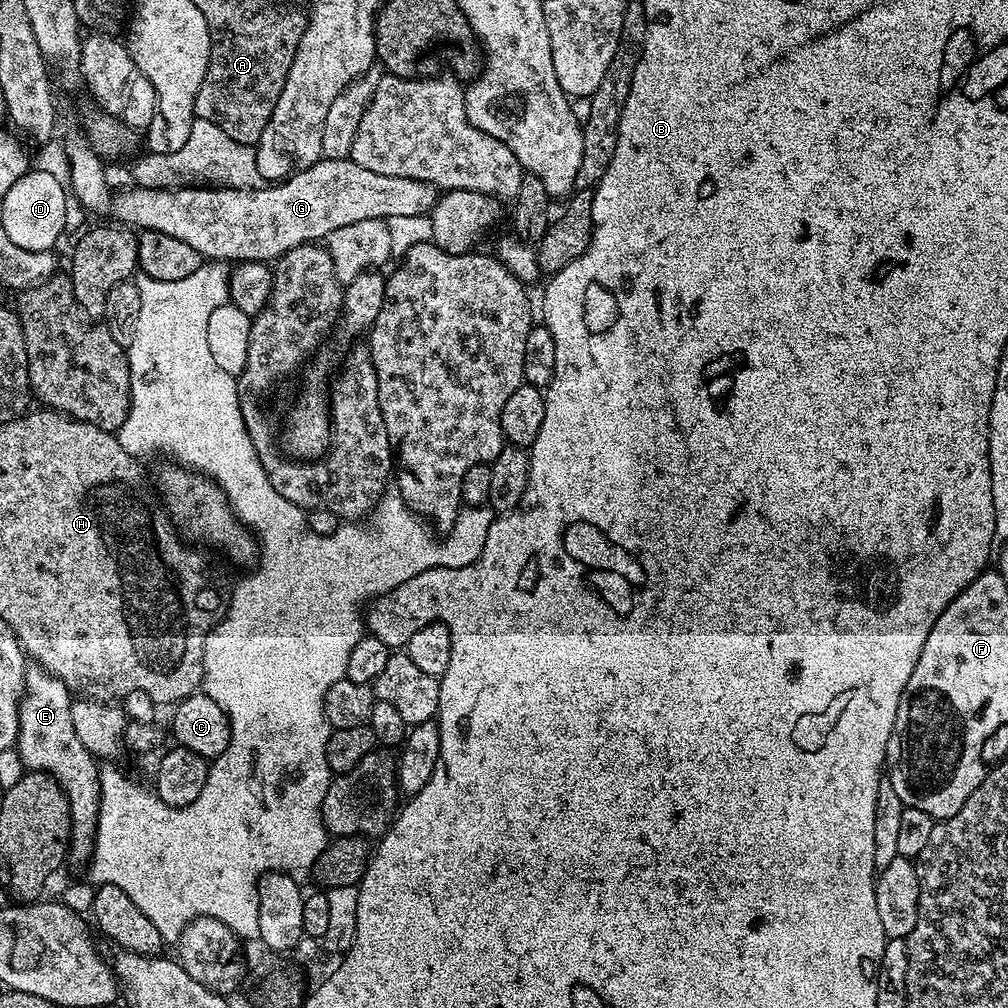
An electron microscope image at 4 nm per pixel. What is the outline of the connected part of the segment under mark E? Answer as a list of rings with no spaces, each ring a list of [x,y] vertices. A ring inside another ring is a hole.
[[[39,666],[29,667],[24,674],[24,694],[20,698],[18,734],[14,747],[27,771],[50,774],[56,779],[58,786],[62,786],[66,798],[70,802],[70,818],[72,819],[70,856],[71,859],[84,862],[91,857],[92,841],[96,838],[96,823],[100,809],[101,765],[98,763],[97,757],[93,756],[90,750],[86,750],[86,746],[82,746],[78,733],[74,731],[74,718],[70,718],[73,699],[73,693],[69,692],[68,687],[57,676],[51,676],[45,668]]]

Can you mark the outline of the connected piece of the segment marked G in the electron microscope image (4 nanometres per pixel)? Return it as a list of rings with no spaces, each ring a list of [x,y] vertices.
[[[321,158],[316,163],[311,164],[310,167],[293,171],[287,178],[281,179],[276,183],[280,184],[272,184],[269,188],[261,186],[250,189],[230,188],[227,186],[180,186],[173,190],[172,188],[137,188],[129,186],[125,192],[120,192],[117,196],[115,193],[111,197],[110,216],[116,219],[113,221],[119,222],[124,226],[131,226],[136,230],[161,232],[162,234],[170,234],[174,238],[182,238],[182,242],[186,242],[186,246],[194,246],[194,250],[198,250],[200,257],[208,262],[243,262],[245,260],[272,262],[282,254],[294,250],[294,246],[323,241],[334,230],[338,230],[338,226],[350,226],[354,222],[362,222],[363,220],[387,221],[388,217],[392,215],[427,216],[436,204],[438,195],[438,189],[435,184],[418,182],[418,178],[390,178],[390,174],[374,174],[374,170],[366,170],[366,166],[358,166],[358,162],[354,162],[350,158],[346,160],[326,160]]]

